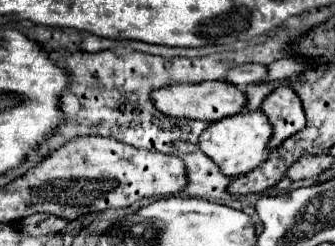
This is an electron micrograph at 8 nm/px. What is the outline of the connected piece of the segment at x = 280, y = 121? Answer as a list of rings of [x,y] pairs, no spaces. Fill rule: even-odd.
[[[281,85],[271,95],[267,95],[261,109],[275,129],[269,143],[271,149],[279,147],[287,137],[305,127],[305,111],[301,99],[289,85]]]

